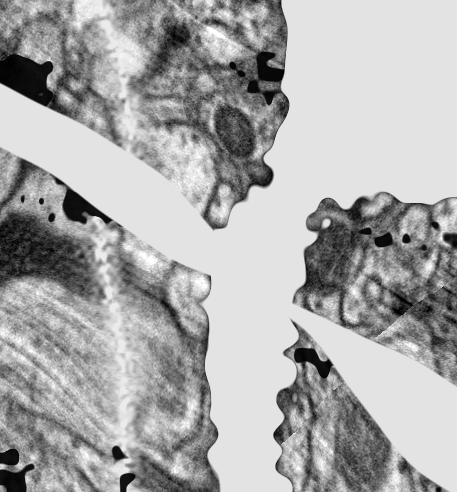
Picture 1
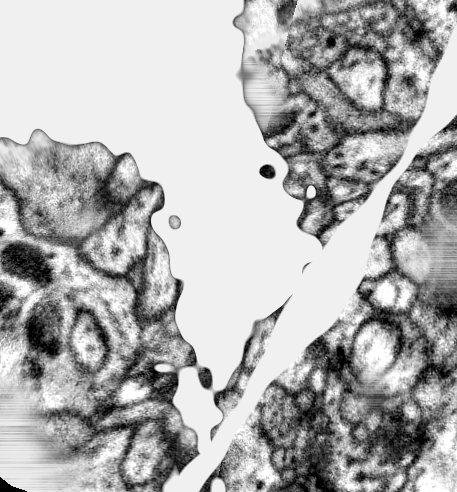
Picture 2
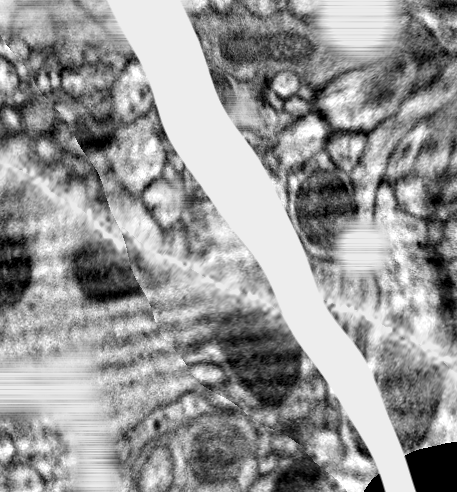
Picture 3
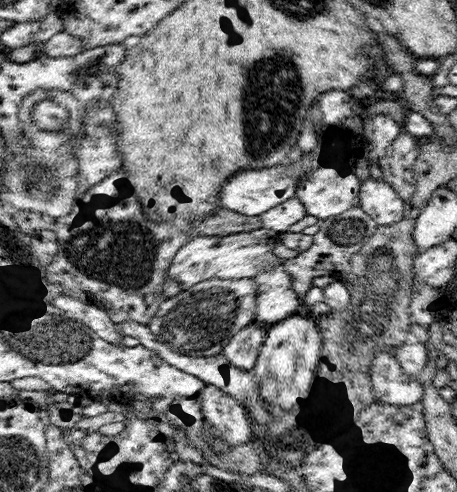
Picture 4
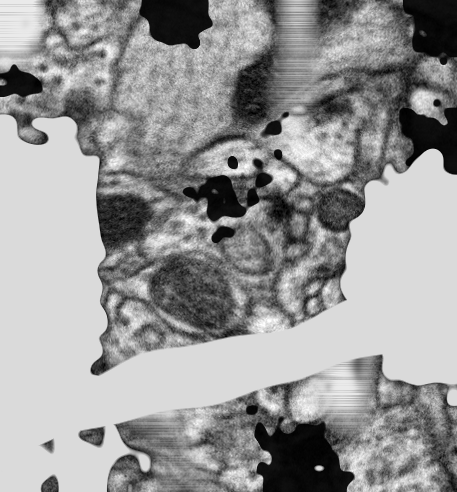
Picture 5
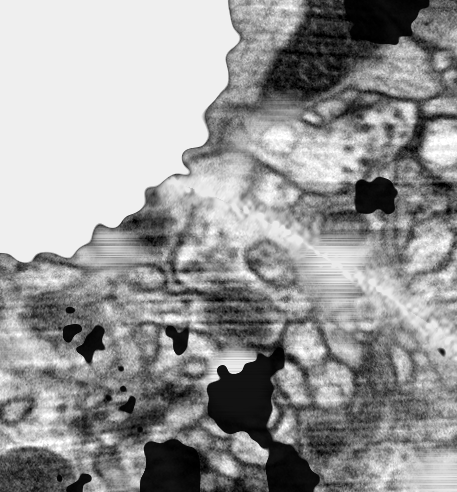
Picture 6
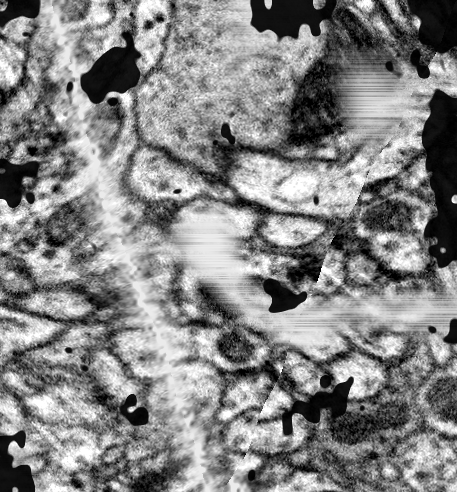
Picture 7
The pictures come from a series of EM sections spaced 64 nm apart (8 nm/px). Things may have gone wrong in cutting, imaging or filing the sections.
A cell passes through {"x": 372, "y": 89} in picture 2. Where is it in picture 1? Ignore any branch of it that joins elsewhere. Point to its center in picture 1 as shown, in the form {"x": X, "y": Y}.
{"x": 214, "y": 45}

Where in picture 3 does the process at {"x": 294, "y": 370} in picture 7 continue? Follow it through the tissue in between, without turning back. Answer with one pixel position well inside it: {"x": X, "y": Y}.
{"x": 345, "y": 148}

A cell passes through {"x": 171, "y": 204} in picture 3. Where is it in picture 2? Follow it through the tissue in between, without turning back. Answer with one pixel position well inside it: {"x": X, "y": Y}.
{"x": 115, "y": 247}

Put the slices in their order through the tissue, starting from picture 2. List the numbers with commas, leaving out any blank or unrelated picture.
2, 7, 6, 1, 5, 4, 3

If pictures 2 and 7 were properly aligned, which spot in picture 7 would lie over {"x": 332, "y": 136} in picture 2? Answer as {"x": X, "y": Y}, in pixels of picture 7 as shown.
{"x": 416, "y": 261}

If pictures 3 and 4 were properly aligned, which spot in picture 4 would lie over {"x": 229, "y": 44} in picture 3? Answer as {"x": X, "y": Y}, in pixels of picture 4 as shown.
{"x": 386, "y": 258}

